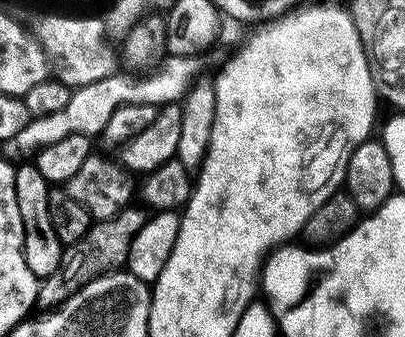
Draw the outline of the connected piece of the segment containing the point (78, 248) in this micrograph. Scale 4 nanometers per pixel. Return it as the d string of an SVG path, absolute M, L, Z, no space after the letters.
M135 208L123 209L109 220L95 221L81 240L64 248L59 269L40 282L36 301L36 308L40 312L47 313L57 309L95 277L118 270L126 264L128 247L131 246L136 231L144 225L147 218L145 213L142 214Z

